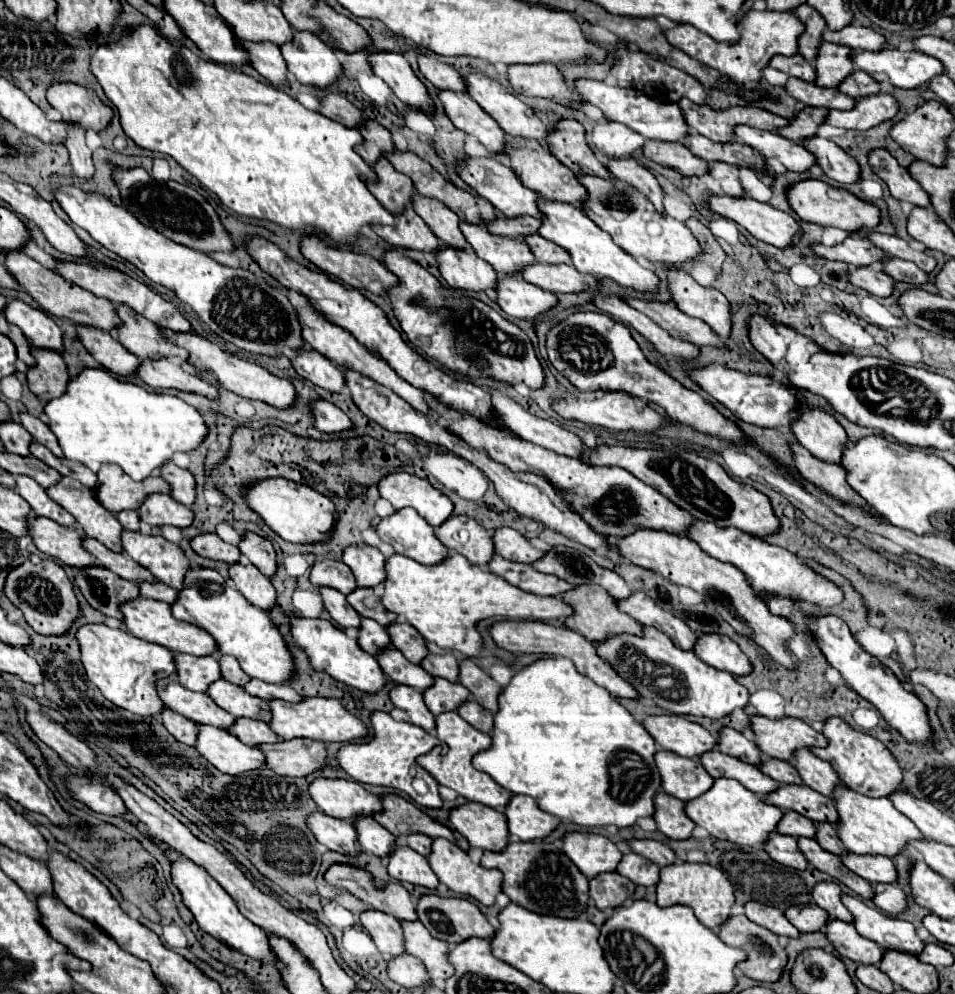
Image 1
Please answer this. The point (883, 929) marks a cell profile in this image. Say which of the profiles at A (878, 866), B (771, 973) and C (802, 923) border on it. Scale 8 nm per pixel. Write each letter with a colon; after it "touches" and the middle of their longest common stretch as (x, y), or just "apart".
A: apart
B: apart
C: apart

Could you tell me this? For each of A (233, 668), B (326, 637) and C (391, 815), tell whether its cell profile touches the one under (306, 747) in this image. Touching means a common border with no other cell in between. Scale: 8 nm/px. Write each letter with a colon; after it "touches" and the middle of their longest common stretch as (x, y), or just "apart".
A: apart
B: apart
C: apart

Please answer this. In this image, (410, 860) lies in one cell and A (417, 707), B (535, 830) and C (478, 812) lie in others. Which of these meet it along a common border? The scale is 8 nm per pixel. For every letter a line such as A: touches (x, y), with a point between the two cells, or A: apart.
A: apart
B: apart
C: apart

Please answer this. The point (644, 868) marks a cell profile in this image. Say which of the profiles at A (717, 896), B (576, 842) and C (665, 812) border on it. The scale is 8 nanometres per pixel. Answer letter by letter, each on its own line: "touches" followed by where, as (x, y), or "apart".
A: touches (659, 877)
B: touches (619, 862)
C: apart

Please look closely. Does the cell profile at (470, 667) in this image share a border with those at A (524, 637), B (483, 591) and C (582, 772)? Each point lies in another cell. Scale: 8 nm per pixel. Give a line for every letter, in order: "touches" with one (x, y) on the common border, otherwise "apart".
A: apart
B: touches (471, 658)
C: touches (498, 701)

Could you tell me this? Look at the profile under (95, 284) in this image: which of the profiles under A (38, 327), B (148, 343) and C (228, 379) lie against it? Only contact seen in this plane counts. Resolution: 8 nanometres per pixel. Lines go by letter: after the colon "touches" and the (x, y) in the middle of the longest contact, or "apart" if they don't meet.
A: apart
B: touches (139, 314)
C: touches (177, 331)

